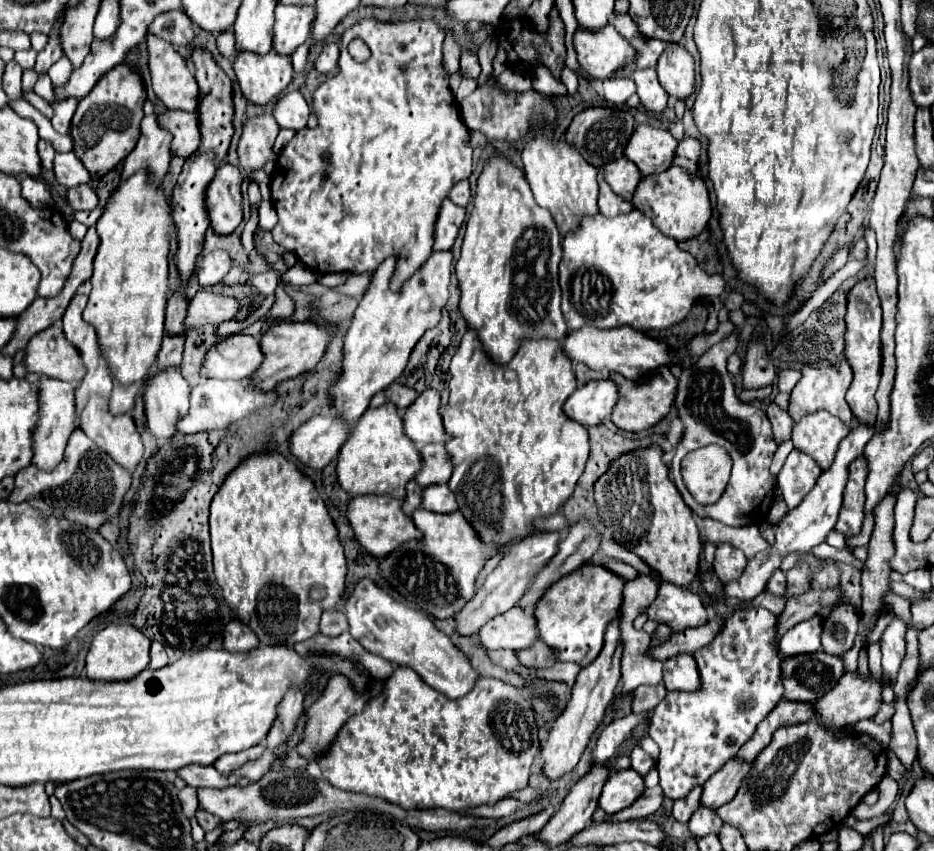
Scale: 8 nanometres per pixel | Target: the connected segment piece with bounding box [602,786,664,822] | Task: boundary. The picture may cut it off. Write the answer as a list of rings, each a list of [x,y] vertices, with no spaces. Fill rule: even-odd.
[[[660,786],[644,790],[644,794],[632,806],[628,806],[628,808],[616,812],[616,814],[606,814],[602,820],[618,820],[618,822],[622,822],[622,820],[636,820],[636,818],[640,820],[640,818],[646,818],[646,816],[654,814],[660,808],[662,798],[664,798],[664,794],[662,794]]]

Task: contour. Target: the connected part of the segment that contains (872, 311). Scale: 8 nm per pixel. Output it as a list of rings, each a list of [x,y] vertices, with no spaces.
[[[864,278],[856,282],[848,292],[848,312],[846,312],[846,360],[852,366],[854,380],[852,386],[848,388],[846,402],[850,404],[854,416],[860,422],[874,424],[876,422],[876,388],[880,382],[880,326],[882,326],[882,312],[880,312],[880,298],[876,292],[876,284],[872,278]]]

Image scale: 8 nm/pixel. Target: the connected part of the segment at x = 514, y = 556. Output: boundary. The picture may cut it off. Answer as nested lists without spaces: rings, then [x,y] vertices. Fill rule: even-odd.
[[[558,532],[534,534],[534,536],[528,536],[526,540],[514,544],[514,548],[510,548],[510,552],[500,560],[500,564],[496,566],[496,570],[486,578],[484,586],[474,596],[474,600],[470,600],[470,604],[466,604],[464,610],[456,616],[458,632],[460,634],[474,634],[474,632],[478,632],[478,628],[482,628],[482,624],[486,624],[486,620],[490,620],[490,618],[494,618],[494,616],[510,610],[514,606],[514,602],[524,594],[524,590],[528,588],[528,584],[532,582],[532,578],[558,552],[558,544],[560,544],[560,534]]]

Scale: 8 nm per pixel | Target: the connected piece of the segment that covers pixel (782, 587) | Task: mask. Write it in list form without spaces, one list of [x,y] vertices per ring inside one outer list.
[[[777,570],[766,586],[767,591],[777,595],[784,596],[786,594],[786,576],[781,570]]]

